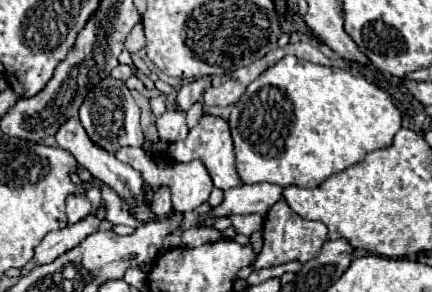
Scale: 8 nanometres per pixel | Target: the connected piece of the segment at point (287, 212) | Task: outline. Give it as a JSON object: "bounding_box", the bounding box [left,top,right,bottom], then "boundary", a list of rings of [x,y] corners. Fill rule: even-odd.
{"bounding_box":[253,200,327,270],"boundary":[[[279,200],[269,210],[269,214],[263,220],[263,240],[265,240],[263,250],[255,258],[255,264],[253,264],[255,270],[277,266],[277,264],[285,264],[285,262],[291,262],[291,260],[309,262],[309,260],[313,260],[319,254],[321,246],[325,244],[325,240],[327,240],[327,226],[323,222],[303,220],[299,214],[295,214],[289,208],[289,204],[285,200]]]}

